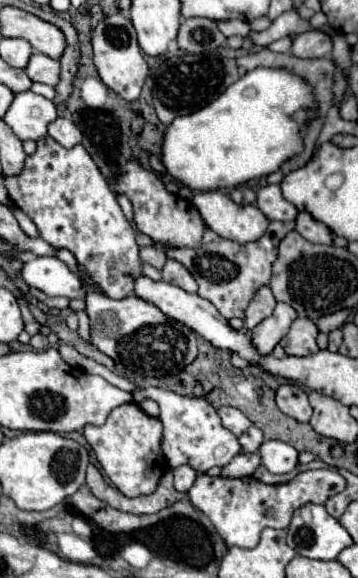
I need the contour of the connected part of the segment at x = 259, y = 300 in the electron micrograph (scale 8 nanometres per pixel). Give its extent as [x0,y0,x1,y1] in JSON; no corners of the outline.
[244,286,276,330]

